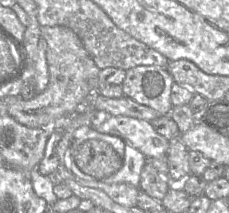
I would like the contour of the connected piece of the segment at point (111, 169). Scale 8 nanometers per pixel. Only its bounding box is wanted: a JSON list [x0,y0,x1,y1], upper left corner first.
[75,139,123,178]

